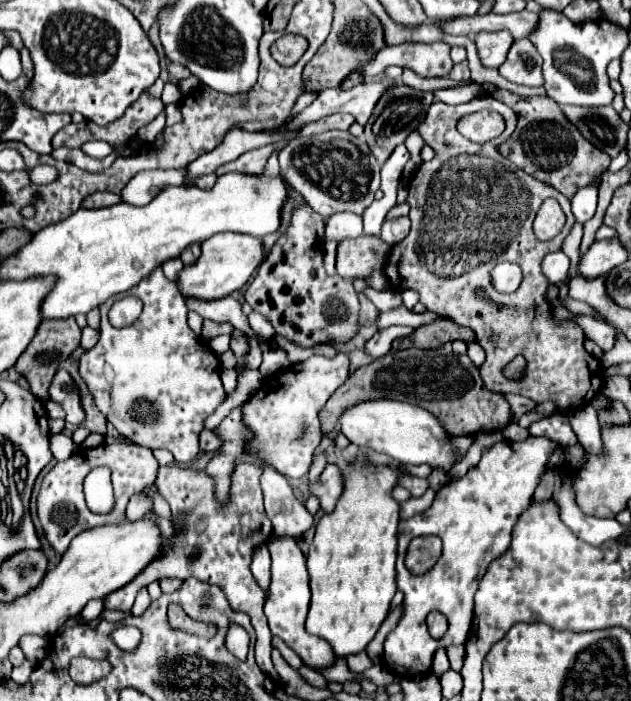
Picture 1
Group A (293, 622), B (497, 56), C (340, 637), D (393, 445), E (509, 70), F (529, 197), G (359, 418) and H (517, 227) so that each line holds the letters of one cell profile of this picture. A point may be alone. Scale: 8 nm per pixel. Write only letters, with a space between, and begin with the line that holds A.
A
B
C
D G
E
F H

